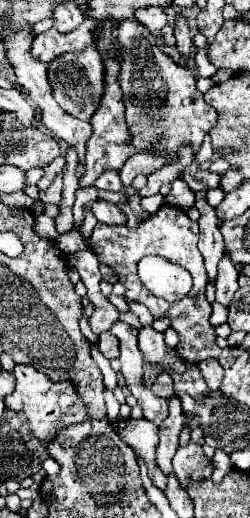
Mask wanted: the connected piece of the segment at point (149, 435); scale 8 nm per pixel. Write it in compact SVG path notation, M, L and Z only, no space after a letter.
M117 417L117 419L107 419L109 425L121 435L121 439L143 459L143 463L149 469L149 479L157 489L165 489L167 477L161 473L155 461L155 449L159 445L159 429L153 427L147 419L133 419L133 417Z

